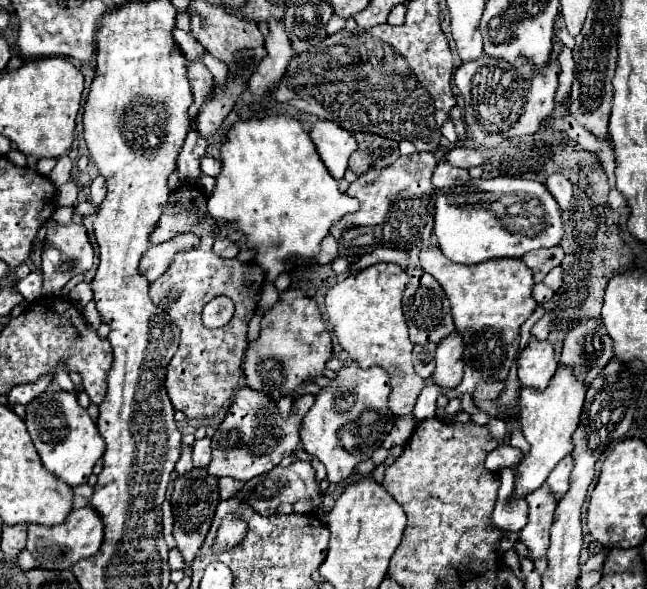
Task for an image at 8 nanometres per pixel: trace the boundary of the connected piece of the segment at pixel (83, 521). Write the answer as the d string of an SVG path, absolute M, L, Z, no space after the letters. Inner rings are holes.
M86 507L86 509L74 509L62 525L54 525L54 527L34 525L34 523L28 525L26 549L44 569L70 569L76 561L92 557L100 549L102 537L104 537L102 519L96 515L92 507Z

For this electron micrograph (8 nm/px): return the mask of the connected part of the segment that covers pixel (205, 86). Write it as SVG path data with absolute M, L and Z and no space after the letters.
M194 61L194 63L188 63L188 81L190 81L190 87L192 87L192 93L194 93L194 103L190 107L190 115L192 115L192 125L196 123L196 115L198 115L198 109L200 105L204 103L204 99L212 93L212 73L200 63L200 61Z

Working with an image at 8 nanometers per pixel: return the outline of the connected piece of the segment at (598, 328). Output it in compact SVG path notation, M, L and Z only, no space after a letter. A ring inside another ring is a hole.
M586 319L568 331L560 365L574 367L574 375L590 385L590 381L602 373L612 355L612 339L608 337L604 323L600 319Z

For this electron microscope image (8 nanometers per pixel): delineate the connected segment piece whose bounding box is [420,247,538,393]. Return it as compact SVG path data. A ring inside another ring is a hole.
M422 247L420 265L442 285L452 305L452 319L456 329L464 335L466 341L464 379L456 391L474 393L480 381L506 379L520 347L520 325L538 305L532 297L532 271L514 257L490 259L476 265L452 263L440 253L440 247Z

